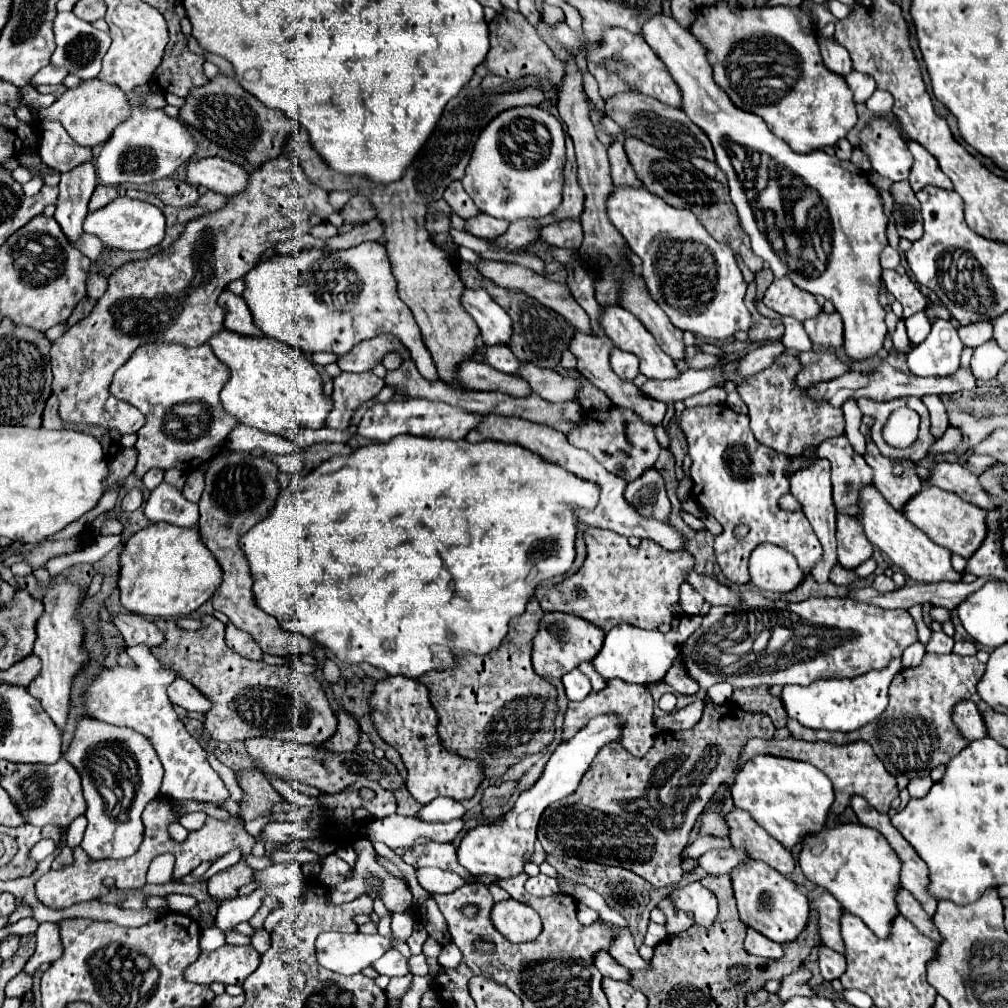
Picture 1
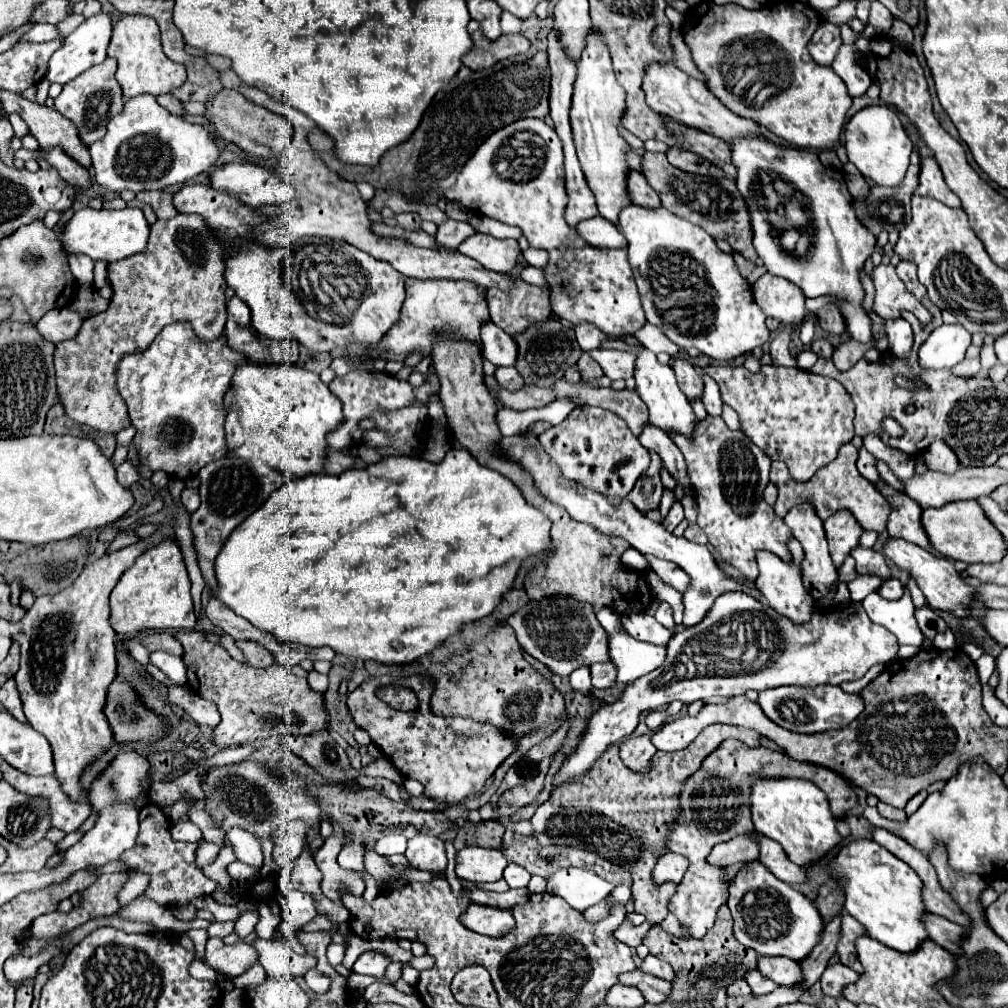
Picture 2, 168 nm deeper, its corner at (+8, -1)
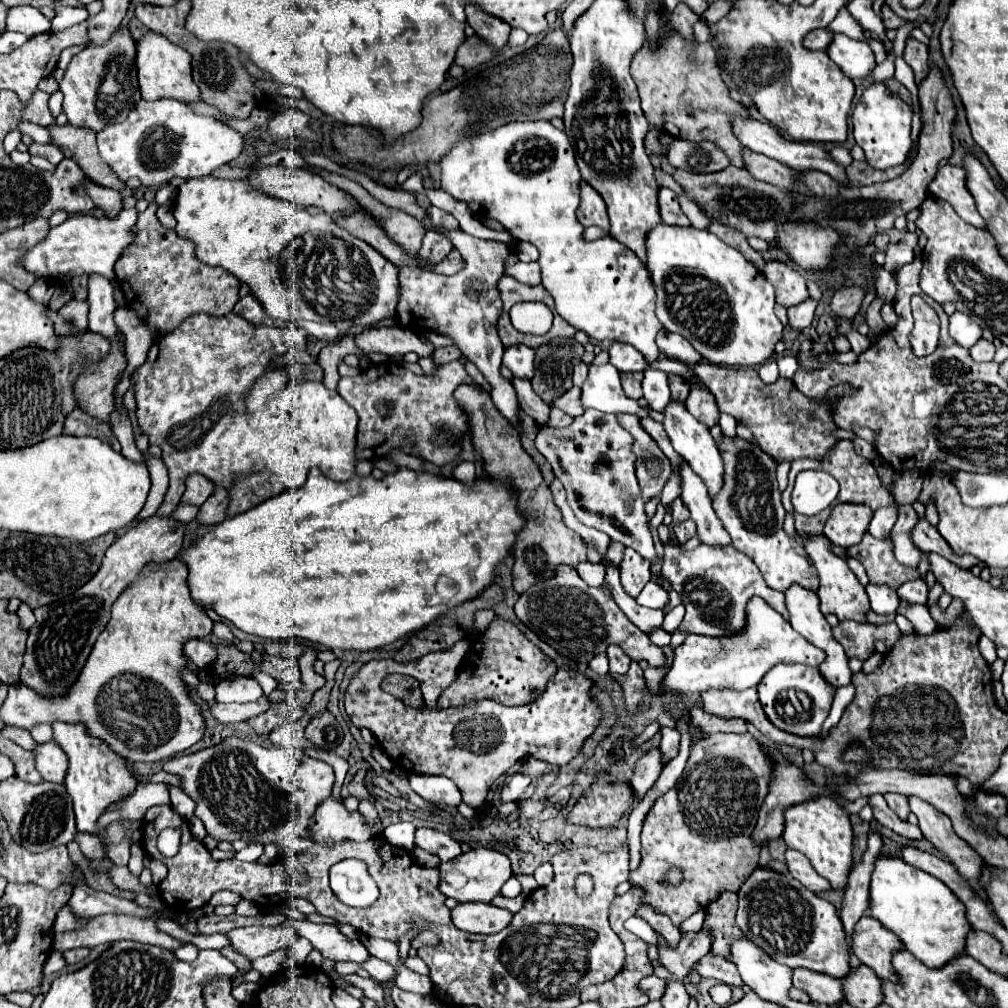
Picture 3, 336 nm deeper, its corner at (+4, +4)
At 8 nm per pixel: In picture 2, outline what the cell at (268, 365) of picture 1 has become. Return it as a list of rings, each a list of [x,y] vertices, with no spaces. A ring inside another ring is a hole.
[[[251,361],[237,367],[233,377],[235,401],[239,405],[239,421],[249,439],[259,447],[259,459],[269,467],[283,471],[289,477],[305,477],[321,473],[327,457],[327,433],[335,431],[343,423],[343,405],[329,391],[329,387],[313,371],[291,365],[255,365]]]

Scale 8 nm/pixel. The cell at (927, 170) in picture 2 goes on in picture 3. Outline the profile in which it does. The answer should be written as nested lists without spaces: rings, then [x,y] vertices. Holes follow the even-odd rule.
[[[945,164],[943,168],[939,168],[933,182],[929,184],[929,192],[937,198],[947,200],[965,222],[977,228],[985,228],[985,222],[975,208],[973,196],[965,188],[965,170],[961,166]]]

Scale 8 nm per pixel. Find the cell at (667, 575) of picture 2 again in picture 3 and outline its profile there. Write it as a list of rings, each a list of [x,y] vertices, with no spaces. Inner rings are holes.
[[[587,408],[565,428],[541,428],[535,446],[551,464],[553,474],[561,480],[567,492],[567,504],[585,526],[609,534],[611,540],[637,550],[653,564],[661,562],[647,528],[645,502],[639,494],[633,436],[621,428],[615,414],[601,414],[599,410]]]

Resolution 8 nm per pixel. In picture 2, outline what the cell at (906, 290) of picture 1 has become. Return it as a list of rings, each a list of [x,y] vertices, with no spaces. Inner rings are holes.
[[[879,265],[873,269],[871,275],[875,283],[875,301],[873,301],[873,311],[883,317],[883,319],[897,319],[899,309],[911,311],[922,326],[929,324],[932,320],[930,312],[919,303],[901,283],[901,279],[895,273],[893,265]]]

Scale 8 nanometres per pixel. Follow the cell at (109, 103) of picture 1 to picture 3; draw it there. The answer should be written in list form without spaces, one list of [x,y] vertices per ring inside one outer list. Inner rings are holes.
[[[121,28],[101,50],[85,48],[71,60],[69,68],[65,70],[65,78],[59,84],[59,90],[65,96],[63,110],[69,118],[69,124],[101,132],[105,126],[121,122],[123,118],[127,118],[137,100],[141,100],[135,70],[135,40],[125,28]]]

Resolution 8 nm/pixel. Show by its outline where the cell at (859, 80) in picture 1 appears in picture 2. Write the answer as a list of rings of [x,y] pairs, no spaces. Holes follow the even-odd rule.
[[[841,45],[831,67],[845,81],[851,97],[859,97],[869,89],[871,77],[863,69],[865,67],[865,55],[855,45]]]

